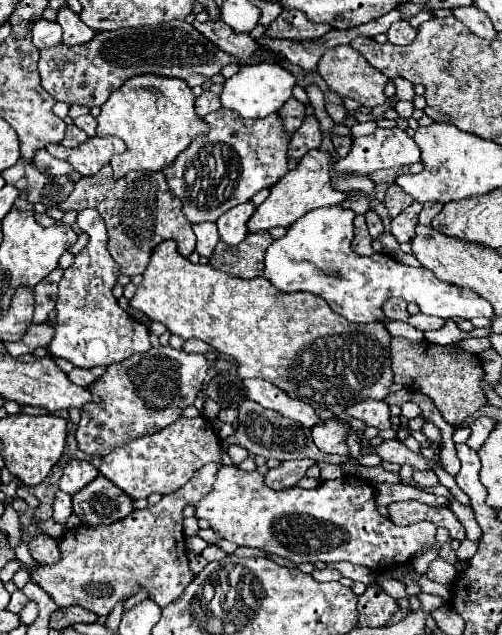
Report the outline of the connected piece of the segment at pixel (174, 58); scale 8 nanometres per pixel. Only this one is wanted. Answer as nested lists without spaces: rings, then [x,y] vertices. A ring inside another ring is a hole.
[[[175,20],[157,26],[99,32],[87,44],[75,48],[57,44],[55,48],[39,50],[39,54],[41,86],[59,102],[81,104],[89,108],[103,106],[113,90],[119,90],[125,84],[125,80],[139,74],[181,78],[187,82],[189,88],[193,88],[209,80],[213,74],[219,74],[225,64],[235,62],[233,56],[221,52],[185,20]]]

